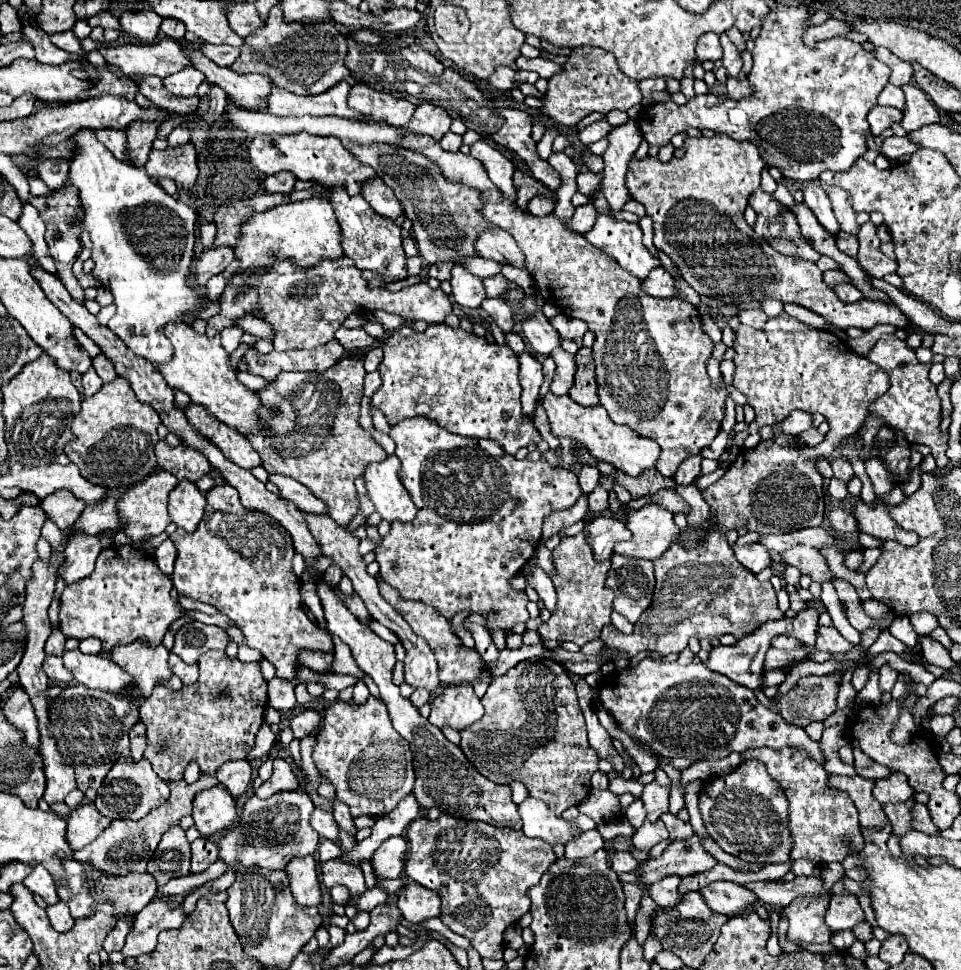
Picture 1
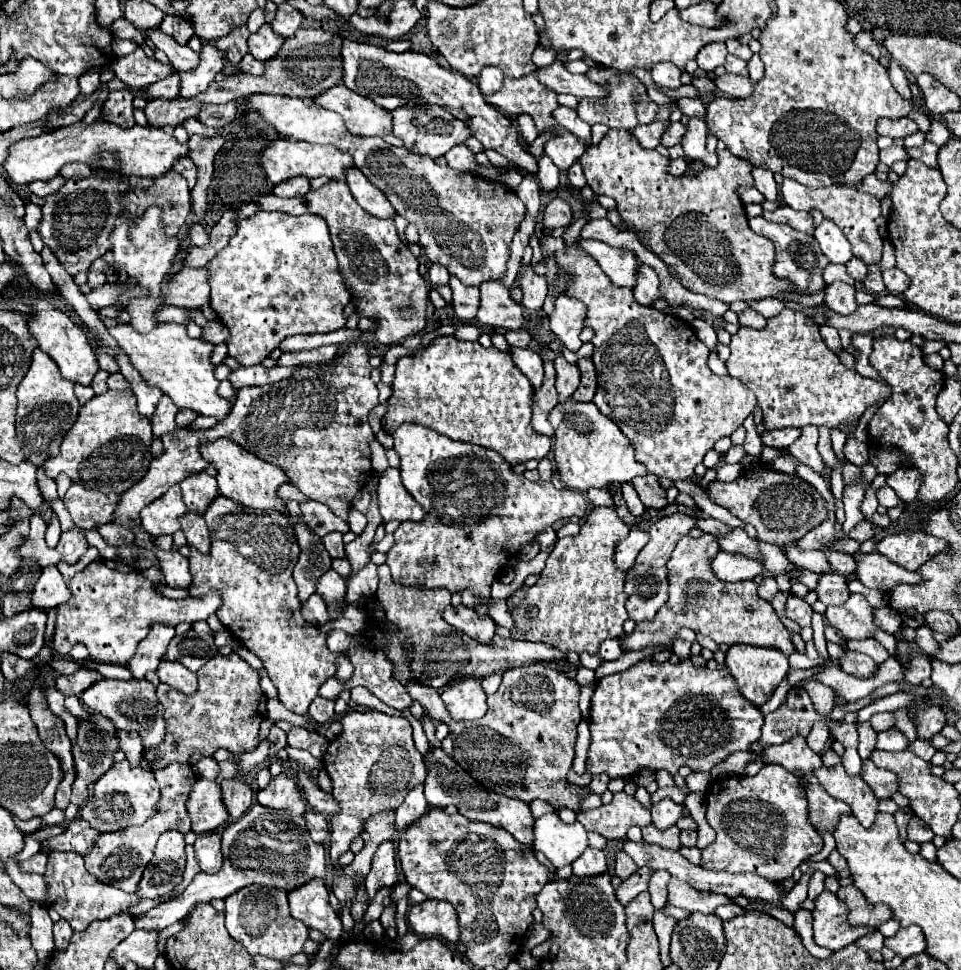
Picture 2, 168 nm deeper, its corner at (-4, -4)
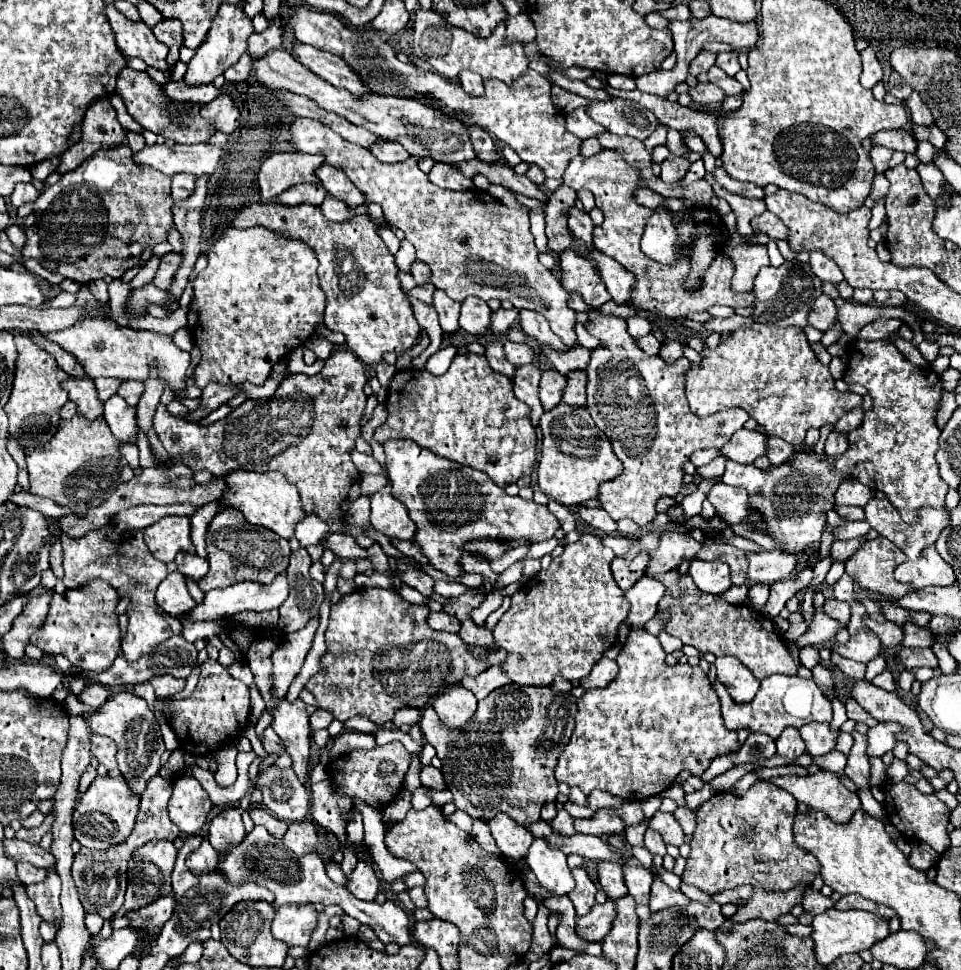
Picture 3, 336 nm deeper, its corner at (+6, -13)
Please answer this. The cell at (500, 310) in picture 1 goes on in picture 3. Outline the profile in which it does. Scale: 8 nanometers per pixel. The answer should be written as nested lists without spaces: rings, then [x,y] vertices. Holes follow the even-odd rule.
[[[504,341],[504,351],[506,351],[506,359],[512,365],[528,365],[534,361],[534,349],[526,343],[512,343],[512,341]]]

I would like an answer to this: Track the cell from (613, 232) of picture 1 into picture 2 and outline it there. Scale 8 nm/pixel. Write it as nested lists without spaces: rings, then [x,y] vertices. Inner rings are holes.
[[[580,240],[578,244],[600,264],[604,274],[616,286],[634,288],[634,284],[638,282],[638,266],[640,266],[634,252],[624,248],[614,248],[600,240]]]

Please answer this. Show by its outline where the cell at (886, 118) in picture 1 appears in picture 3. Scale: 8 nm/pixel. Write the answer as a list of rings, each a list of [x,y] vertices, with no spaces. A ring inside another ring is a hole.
[[[904,129],[880,131],[872,135],[872,143],[888,147],[890,151],[904,151],[904,153],[916,153],[916,145],[918,145],[918,141]]]

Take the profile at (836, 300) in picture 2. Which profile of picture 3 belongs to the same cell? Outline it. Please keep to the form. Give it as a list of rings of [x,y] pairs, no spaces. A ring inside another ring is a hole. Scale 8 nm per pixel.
[[[820,295],[808,313],[808,323],[818,331],[826,331],[834,325],[834,321],[836,321],[834,301],[826,295]]]

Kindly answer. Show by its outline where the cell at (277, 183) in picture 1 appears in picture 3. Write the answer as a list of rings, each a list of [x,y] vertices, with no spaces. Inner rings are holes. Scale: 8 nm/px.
[[[296,185],[288,191],[284,191],[278,197],[278,201],[284,205],[302,205],[302,203],[322,205],[326,195],[328,195],[328,191],[322,185]]]

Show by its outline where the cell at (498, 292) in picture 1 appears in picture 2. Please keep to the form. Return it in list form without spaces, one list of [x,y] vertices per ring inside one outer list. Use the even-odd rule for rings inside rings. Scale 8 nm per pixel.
[[[482,282],[480,284],[480,308],[476,314],[480,324],[504,330],[526,330],[526,318],[522,316],[522,306],[512,300],[508,288],[502,282]]]

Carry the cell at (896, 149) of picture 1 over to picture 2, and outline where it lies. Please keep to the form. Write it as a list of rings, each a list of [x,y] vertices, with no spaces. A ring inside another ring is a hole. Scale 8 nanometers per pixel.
[[[924,142],[920,148],[906,148],[908,158],[920,158],[928,166],[938,166],[936,156],[938,156],[938,146],[932,142]]]

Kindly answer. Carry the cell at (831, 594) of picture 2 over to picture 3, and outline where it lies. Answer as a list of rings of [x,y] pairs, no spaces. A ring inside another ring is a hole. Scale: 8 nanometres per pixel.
[[[828,599],[824,603],[824,611],[826,611],[826,615],[830,615],[836,621],[840,621],[842,625],[848,625],[848,621],[850,621],[850,605],[848,603],[842,603],[842,601],[836,601],[836,599]]]

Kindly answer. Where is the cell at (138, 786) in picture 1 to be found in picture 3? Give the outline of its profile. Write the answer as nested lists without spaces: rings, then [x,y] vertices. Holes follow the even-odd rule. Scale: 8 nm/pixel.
[[[96,777],[88,791],[80,795],[74,811],[74,835],[76,841],[94,851],[106,851],[128,839],[138,813],[138,797],[130,797],[130,789],[122,777]]]

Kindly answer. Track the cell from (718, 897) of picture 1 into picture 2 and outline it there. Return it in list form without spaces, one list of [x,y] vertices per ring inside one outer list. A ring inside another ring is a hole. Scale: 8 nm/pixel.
[[[672,878],[668,884],[668,900],[672,906],[684,908],[688,912],[702,912],[702,914],[712,914],[718,906],[734,902],[732,898],[722,896],[722,894],[696,890],[690,884],[676,878]]]

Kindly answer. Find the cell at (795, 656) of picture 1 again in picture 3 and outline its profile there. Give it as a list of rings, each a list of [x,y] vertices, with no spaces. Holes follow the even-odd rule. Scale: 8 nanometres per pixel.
[[[804,647],[804,649],[800,651],[800,661],[802,661],[802,665],[804,665],[804,667],[814,669],[814,667],[820,663],[818,649],[814,649],[814,647]]]

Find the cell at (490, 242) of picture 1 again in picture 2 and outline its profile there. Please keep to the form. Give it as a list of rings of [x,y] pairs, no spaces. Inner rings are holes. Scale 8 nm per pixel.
[[[520,266],[518,284],[522,288],[522,306],[528,310],[540,310],[548,294],[548,282],[544,276],[538,276],[530,266]]]

